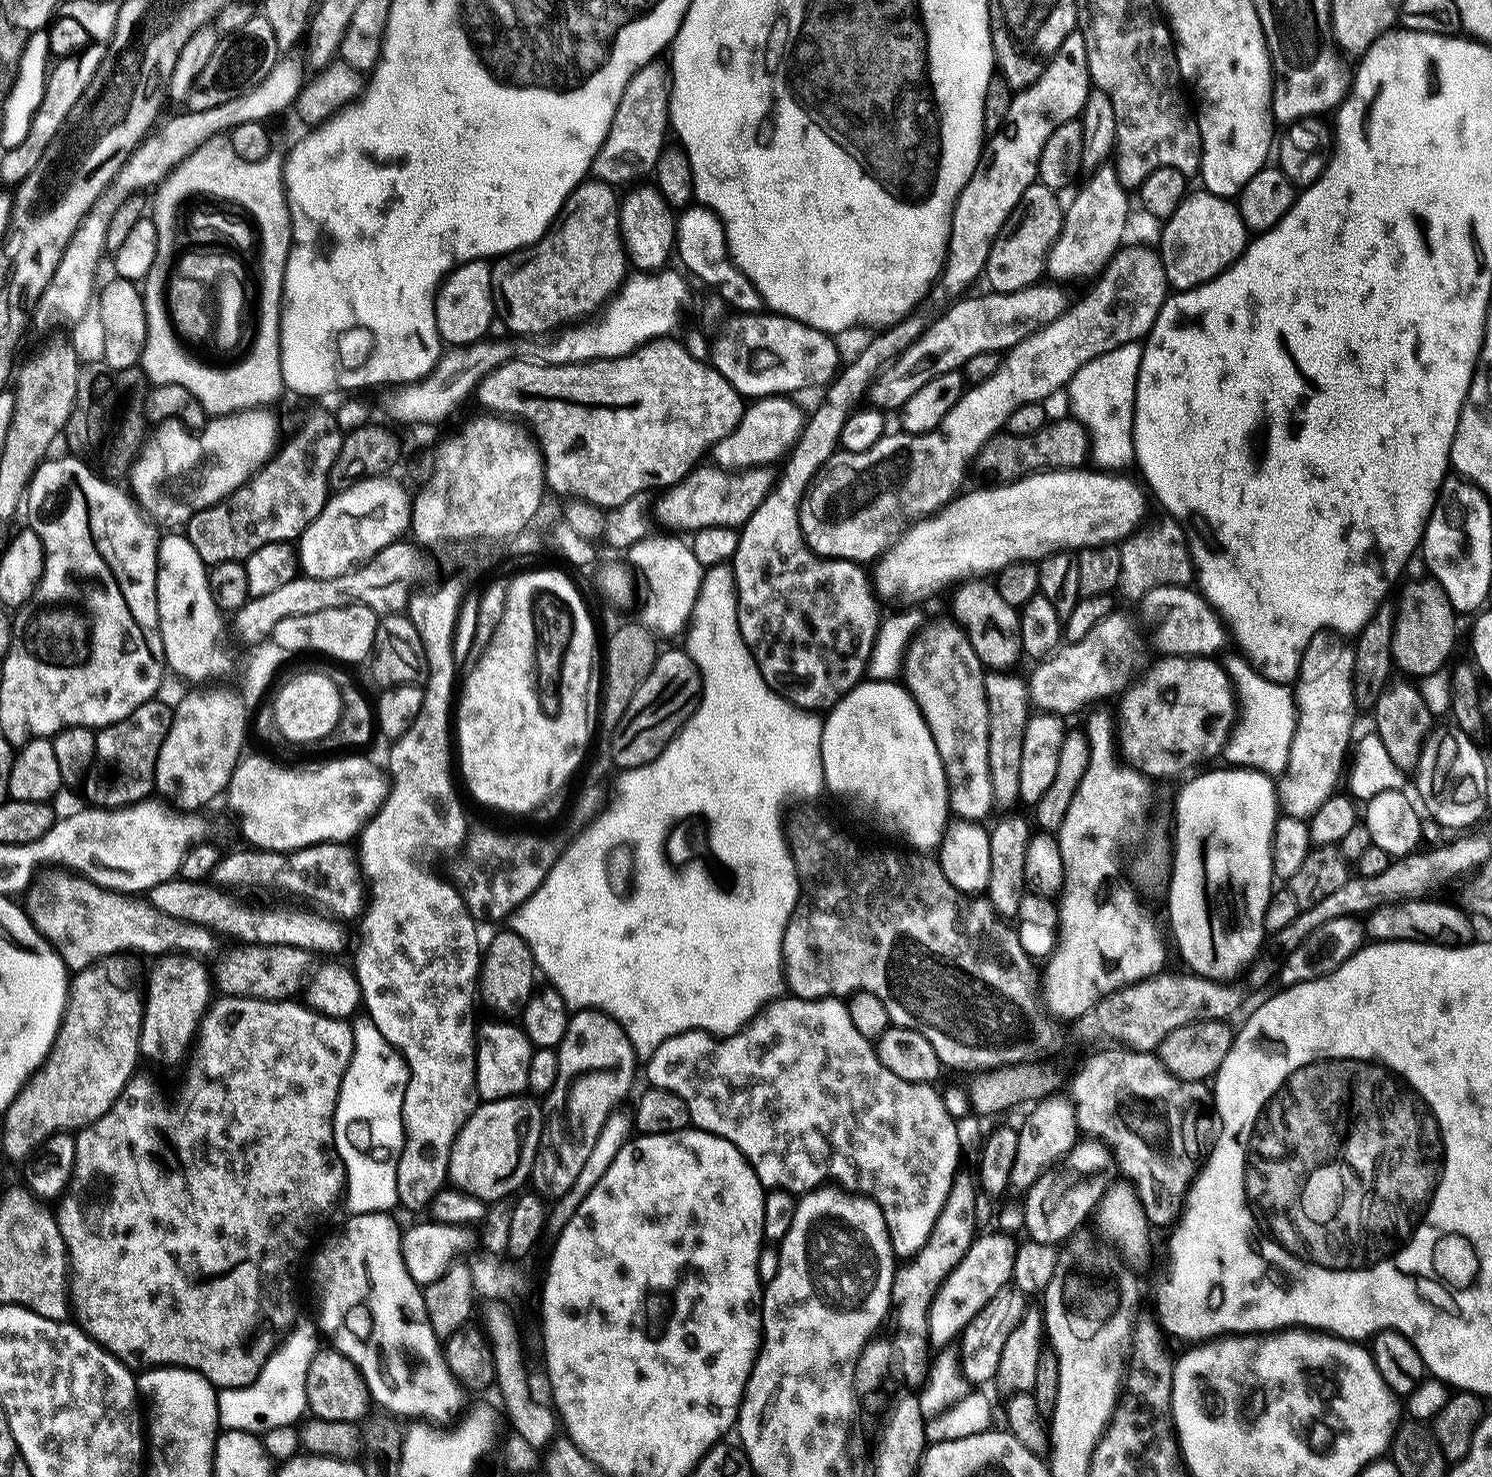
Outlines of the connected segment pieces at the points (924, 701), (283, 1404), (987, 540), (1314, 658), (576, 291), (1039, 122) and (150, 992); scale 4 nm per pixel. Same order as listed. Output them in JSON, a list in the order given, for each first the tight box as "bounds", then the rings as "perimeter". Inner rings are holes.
[{"bounds":[902,619,993,822],"perimeter":[[[955,619],[936,620],[933,624],[925,623],[923,627],[917,631],[916,635],[908,642],[908,647],[904,650],[902,663],[904,663],[904,677],[902,683],[908,689],[909,694],[914,698],[914,702],[920,707],[922,718],[926,722],[926,726],[930,730],[930,734],[934,738],[934,746],[938,746],[938,754],[942,758],[942,766],[946,774],[946,782],[948,783],[948,806],[953,813],[956,812],[961,821],[974,820],[977,822],[987,821],[988,811],[993,811],[992,787],[990,786],[990,758],[988,757],[988,707],[986,706],[986,686],[984,678],[986,669],[981,664],[978,654],[974,650],[974,646],[970,646],[970,638],[964,633],[963,627]]]},{"bounds":[216,1320,322,1434],"perimeter":[[[303,1320],[293,1327],[272,1353],[253,1384],[247,1384],[244,1388],[219,1389],[216,1401],[220,1422],[225,1429],[263,1434],[274,1430],[274,1426],[295,1425],[308,1412],[306,1374],[310,1370],[310,1362],[321,1351],[322,1344],[316,1341],[317,1325],[313,1321],[311,1324]]]},{"bounds":[870,470,1145,606],"perimeter":[[[1098,470],[1084,471],[1033,472],[1030,476],[1023,476],[1021,480],[1000,482],[992,486],[996,488],[980,488],[977,492],[965,491],[957,495],[939,512],[905,527],[884,549],[875,561],[876,573],[872,572],[870,576],[876,596],[881,601],[893,600],[900,604],[896,606],[916,606],[919,600],[928,600],[931,596],[938,595],[943,588],[951,589],[961,582],[987,577],[1008,564],[1039,562],[1052,552],[1097,548],[1100,544],[1120,542],[1131,536],[1145,519],[1145,489],[1139,483],[1136,485],[1128,482],[1124,476]]]},{"bounds":[1289,634,1356,791],"perimeter":[[[1328,634],[1314,637],[1302,654],[1300,672],[1294,681],[1296,729],[1294,746],[1289,746],[1289,760],[1296,760],[1296,768],[1310,768],[1310,790],[1337,791],[1340,771],[1346,768],[1344,755],[1347,752],[1349,755],[1353,743],[1352,670],[1356,654],[1342,643],[1341,639]]]},{"bounds":[492,179,626,336],"perimeter":[[[585,179],[568,195],[541,240],[518,252],[507,253],[492,264],[492,302],[499,323],[501,320],[510,331],[520,336],[551,333],[595,313],[619,289],[626,279],[626,253],[624,241],[620,238],[620,205],[616,192],[613,185],[602,180]]]},{"bounds":[942,30,1089,292],"perimeter":[[[1073,30],[1060,41],[1039,78],[1013,95],[1004,124],[987,137],[978,166],[954,206],[948,254],[942,269],[942,284],[950,291],[960,292],[967,284],[981,279],[998,230],[1002,230],[1006,218],[1018,206],[1018,198],[1026,194],[1031,184],[1037,183],[1036,171],[1046,138],[1062,122],[1070,122],[1083,113],[1089,91],[1086,42],[1079,30]]]},{"bounds":[140,952,212,1064],"perimeter":[[[171,952],[157,957],[144,994],[143,1026],[140,1052],[147,1059],[164,1064],[180,1063],[185,1059],[201,1017],[212,1000],[212,982],[207,968],[199,957],[189,953]],[[173,1018],[178,1019],[178,1022]]]}]

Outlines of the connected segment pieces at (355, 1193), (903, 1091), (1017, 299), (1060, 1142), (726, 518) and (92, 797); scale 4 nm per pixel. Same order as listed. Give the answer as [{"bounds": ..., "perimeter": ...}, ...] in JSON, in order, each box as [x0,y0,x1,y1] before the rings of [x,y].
[{"bounds":[332,1018,408,1213],"perimeter":[[[356,1018],[352,1025],[352,1057],[350,1066],[342,1078],[342,1086],[336,1103],[336,1113],[332,1129],[338,1142],[348,1140],[348,1145],[339,1149],[340,1161],[346,1169],[346,1204],[348,1212],[391,1213],[398,1204],[398,1158],[404,1148],[404,1123],[402,1122],[402,1102],[408,1085],[408,1063],[390,1042],[382,1036],[382,1030],[367,1018]]]},{"bounds":[646,994,960,1258],"perimeter":[[[791,994],[785,995],[778,1000],[772,1000],[769,1004],[764,1005],[747,1024],[744,1025],[740,1031],[733,1034],[733,1036],[713,1036],[710,1032],[683,1032],[674,1038],[666,1038],[666,1042],[662,1042],[662,1046],[658,1046],[658,1050],[654,1050],[654,1054],[646,1062],[648,1068],[647,1083],[654,1088],[661,1088],[662,1090],[670,1090],[674,1094],[678,1094],[678,1098],[682,1098],[682,1102],[686,1102],[686,1110],[690,1110],[690,1118],[692,1119],[691,1127],[698,1128],[702,1132],[709,1132],[718,1138],[726,1138],[726,1142],[730,1142],[737,1148],[742,1155],[750,1162],[750,1166],[754,1170],[754,1174],[758,1174],[758,1178],[762,1182],[765,1190],[770,1188],[781,1188],[793,1194],[803,1194],[811,1192],[812,1189],[819,1187],[827,1178],[827,1176],[836,1176],[835,1183],[839,1187],[857,1193],[861,1196],[868,1197],[869,1200],[874,1200],[878,1207],[882,1210],[882,1214],[886,1218],[886,1226],[890,1234],[890,1242],[892,1243],[892,1253],[898,1258],[910,1258],[913,1253],[917,1252],[926,1242],[926,1238],[930,1238],[930,1230],[934,1230],[934,1222],[938,1218],[938,1214],[942,1214],[942,1206],[946,1206],[946,1198],[950,1194],[950,1186],[954,1182],[960,1164],[960,1132],[956,1129],[957,1121],[946,1110],[944,1105],[943,1095],[939,1091],[935,1092],[931,1083],[916,1083],[914,1081],[906,1081],[900,1078],[893,1071],[888,1070],[886,1066],[879,1061],[879,1054],[874,1047],[873,1041],[868,1040],[862,1034],[858,1034],[858,1029],[854,1027],[854,1022],[850,1022],[850,1014],[848,1013],[848,1005],[840,998],[825,998],[822,1000],[803,1000],[801,996],[794,996]]]},{"bounds":[870,282,1066,410],"perimeter":[[[1045,282],[1017,292],[985,291],[985,296],[972,296],[952,304],[932,325],[921,331],[917,340],[887,365],[876,377],[870,392],[876,395],[875,403],[885,409],[899,410],[910,394],[918,394],[926,382],[947,372],[963,369],[964,363],[974,354],[1003,353],[1022,342],[1037,328],[1045,328],[1066,311],[1064,296]]]},{"bounds":[1010,1094,1078,1190],"perimeter":[[[1049,1094],[1033,1103],[1032,1108],[1028,1112],[1028,1117],[1024,1120],[1024,1125],[1018,1128],[1018,1154],[1014,1158],[1014,1167],[1010,1170],[1010,1185],[1013,1189],[1027,1190],[1033,1182],[1043,1177],[1051,1164],[1063,1161],[1078,1141],[1078,1129],[1076,1126],[1076,1105],[1067,1095],[1056,1096],[1057,1094]]]},{"bounds":[656,466,777,534],"perimeter":[[[697,466],[663,493],[656,504],[656,516],[665,524],[665,529],[681,528],[691,534],[698,528],[726,526],[739,529],[758,510],[758,506],[775,488],[777,473],[768,466],[753,466],[743,470],[725,470],[719,466]]]},{"bounds":[84,698,172,808],"perimeter":[[[160,698],[147,700],[142,706],[138,706],[126,718],[122,718],[113,724],[96,732],[96,758],[94,761],[94,773],[96,777],[92,785],[85,790],[84,796],[89,805],[97,808],[125,808],[128,804],[137,804],[139,800],[149,799],[153,795],[156,786],[156,763],[158,754],[162,750],[162,742],[166,742],[168,731],[172,725],[171,707],[160,701]]]}]

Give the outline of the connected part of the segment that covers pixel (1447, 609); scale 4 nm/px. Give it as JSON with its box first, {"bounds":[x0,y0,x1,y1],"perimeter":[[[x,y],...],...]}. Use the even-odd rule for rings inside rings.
{"bounds":[1392,580,1458,678],"perimeter":[[[1412,580],[1400,592],[1394,607],[1392,630],[1392,662],[1397,669],[1400,668],[1408,676],[1421,678],[1435,671],[1443,669],[1448,663],[1448,655],[1456,644],[1456,632],[1458,633],[1458,613],[1453,608],[1450,598],[1446,598],[1446,590],[1436,580]]]}

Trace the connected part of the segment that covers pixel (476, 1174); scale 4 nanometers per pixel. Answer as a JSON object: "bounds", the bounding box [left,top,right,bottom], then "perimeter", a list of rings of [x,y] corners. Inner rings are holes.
{"bounds":[448,1094,546,1202],"perimeter":[[[528,1094],[483,1101],[476,1107],[466,1126],[462,1126],[452,1147],[448,1163],[448,1179],[451,1187],[483,1202],[506,1199],[519,1193],[529,1183],[536,1156],[541,1155],[540,1135],[544,1132],[544,1119],[546,1113],[543,1107]]]}

